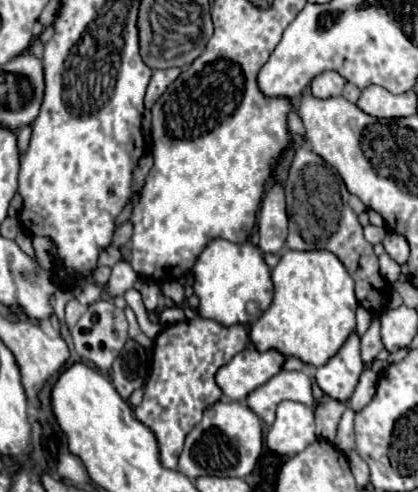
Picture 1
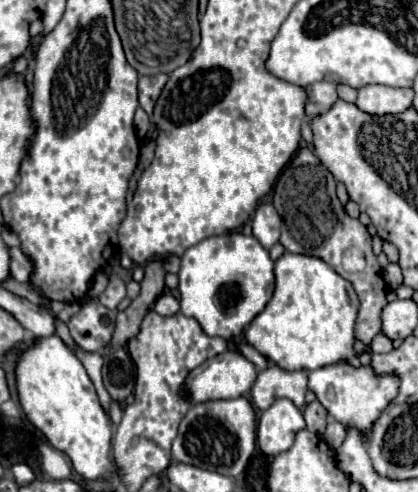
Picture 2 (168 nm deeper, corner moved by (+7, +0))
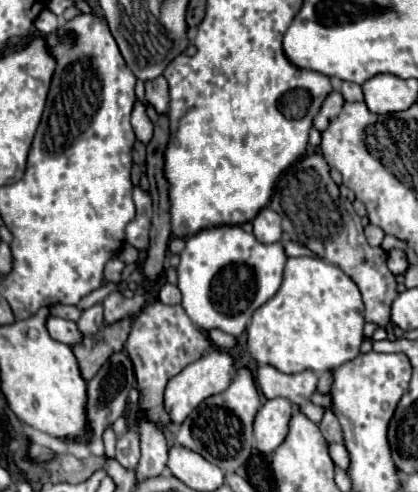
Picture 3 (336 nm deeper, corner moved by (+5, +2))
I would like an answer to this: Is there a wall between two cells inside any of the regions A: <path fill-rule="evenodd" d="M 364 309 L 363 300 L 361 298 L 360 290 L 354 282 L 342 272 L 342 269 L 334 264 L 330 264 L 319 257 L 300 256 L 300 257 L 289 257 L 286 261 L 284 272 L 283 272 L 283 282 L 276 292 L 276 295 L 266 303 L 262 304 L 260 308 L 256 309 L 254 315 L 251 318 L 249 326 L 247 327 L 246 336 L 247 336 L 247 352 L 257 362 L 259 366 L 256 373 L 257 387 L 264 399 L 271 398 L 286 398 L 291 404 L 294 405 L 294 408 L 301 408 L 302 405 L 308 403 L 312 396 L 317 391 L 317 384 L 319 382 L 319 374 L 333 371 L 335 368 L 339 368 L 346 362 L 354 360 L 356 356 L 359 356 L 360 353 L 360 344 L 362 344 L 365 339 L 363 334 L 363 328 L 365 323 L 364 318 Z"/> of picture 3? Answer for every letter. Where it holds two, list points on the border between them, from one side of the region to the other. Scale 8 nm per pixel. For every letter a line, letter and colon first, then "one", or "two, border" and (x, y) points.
A: two, border (258, 365), (273, 365), (286, 373), (311, 369), (318, 374)

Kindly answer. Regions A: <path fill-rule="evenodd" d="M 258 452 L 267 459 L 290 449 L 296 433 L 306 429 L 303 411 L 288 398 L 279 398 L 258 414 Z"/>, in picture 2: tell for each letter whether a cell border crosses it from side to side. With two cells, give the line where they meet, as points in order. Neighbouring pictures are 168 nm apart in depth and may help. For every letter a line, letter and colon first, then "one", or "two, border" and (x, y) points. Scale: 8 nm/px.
A: one

